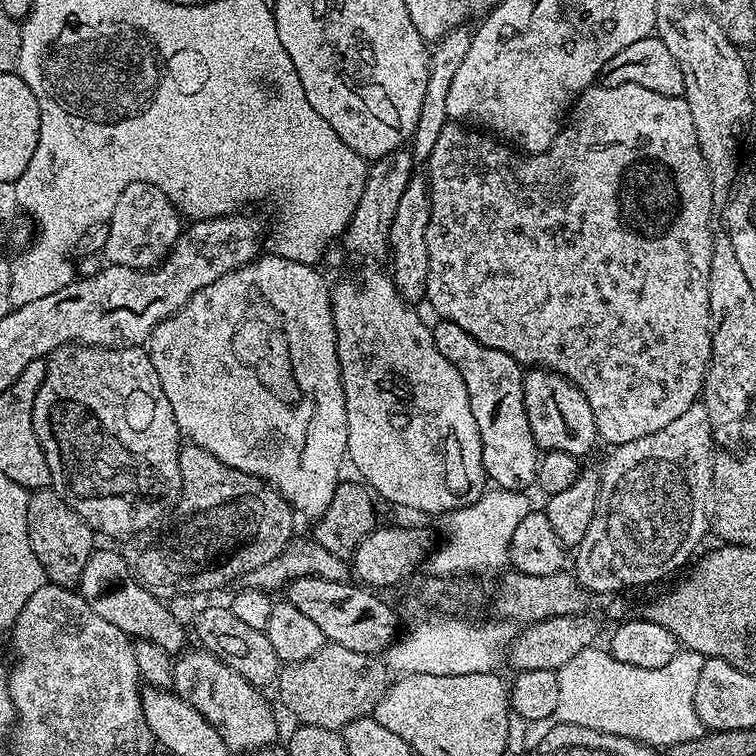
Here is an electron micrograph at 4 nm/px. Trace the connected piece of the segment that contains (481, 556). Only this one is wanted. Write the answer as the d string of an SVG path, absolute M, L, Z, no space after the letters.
M493 487L470 506L447 513L443 520L444 536L448 541L436 553L431 553L431 571L437 576L452 578L464 574L499 573L507 569L510 538L514 538L518 522L522 522L522 518L526 518L526 514L534 508L534 504L528 501L528 495L527 491L505 492L502 488Z

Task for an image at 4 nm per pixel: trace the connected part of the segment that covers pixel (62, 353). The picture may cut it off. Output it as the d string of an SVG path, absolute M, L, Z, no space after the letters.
M64 344L54 349L46 359L46 378L38 390L38 398L34 398L34 434L38 434L42 454L46 454L46 466L50 466L52 491L57 492L90 525L93 533L100 535L101 532L104 536L132 536L135 532L146 531L182 500L182 433L174 418L174 410L170 410L170 398L166 398L166 390L162 390L162 382L158 382L158 370L154 370L152 357L140 346L93 348L91 344Z

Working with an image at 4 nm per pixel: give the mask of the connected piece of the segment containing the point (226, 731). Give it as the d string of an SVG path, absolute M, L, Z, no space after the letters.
M185 650L175 657L171 691L190 702L190 706L194 706L194 710L198 710L198 714L204 716L210 726L214 726L233 754L254 754L260 748L275 745L276 716L272 713L271 702L260 693L263 691L212 653L195 651Z

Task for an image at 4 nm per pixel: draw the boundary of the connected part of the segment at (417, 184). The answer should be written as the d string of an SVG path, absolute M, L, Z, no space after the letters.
M413 174L409 185L399 199L394 222L390 225L387 247L392 248L392 268L390 275L396 288L409 302L423 301L428 290L430 274L430 250L426 250L426 226L430 226L432 209L432 191L428 188L428 177L424 174Z

